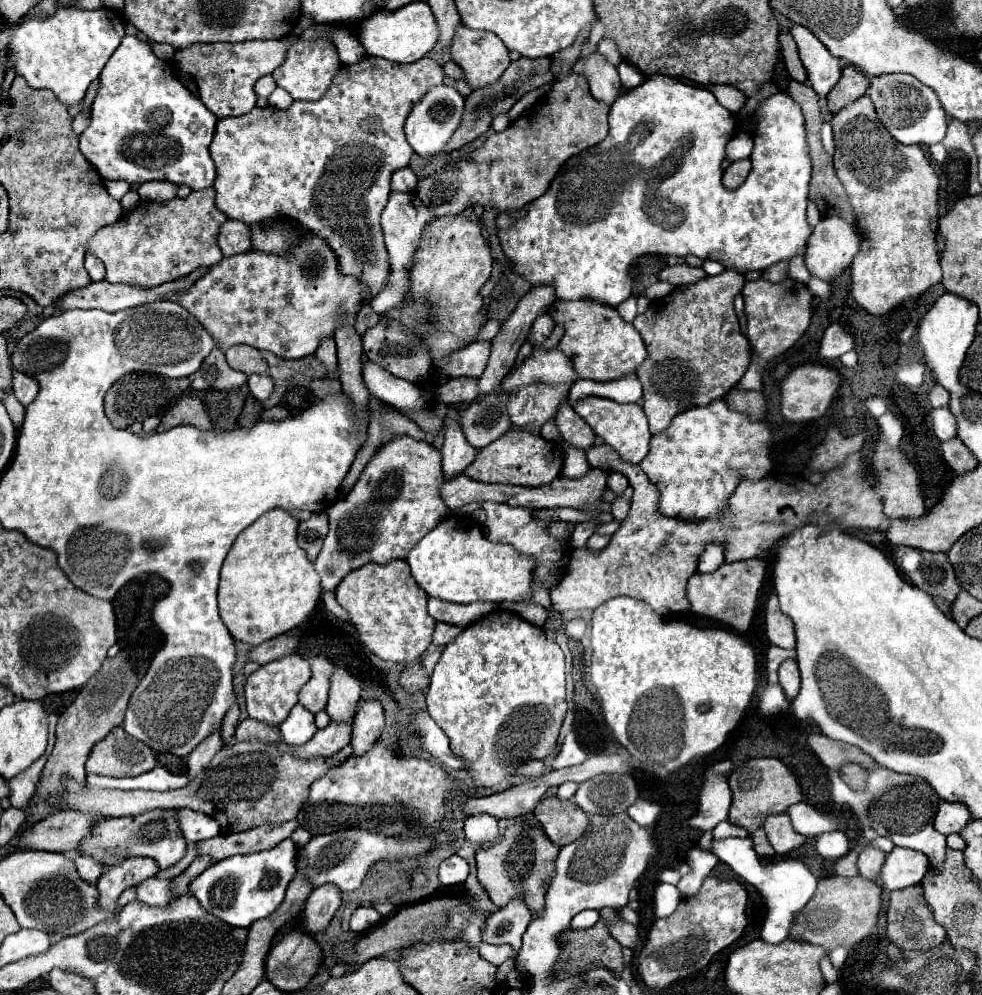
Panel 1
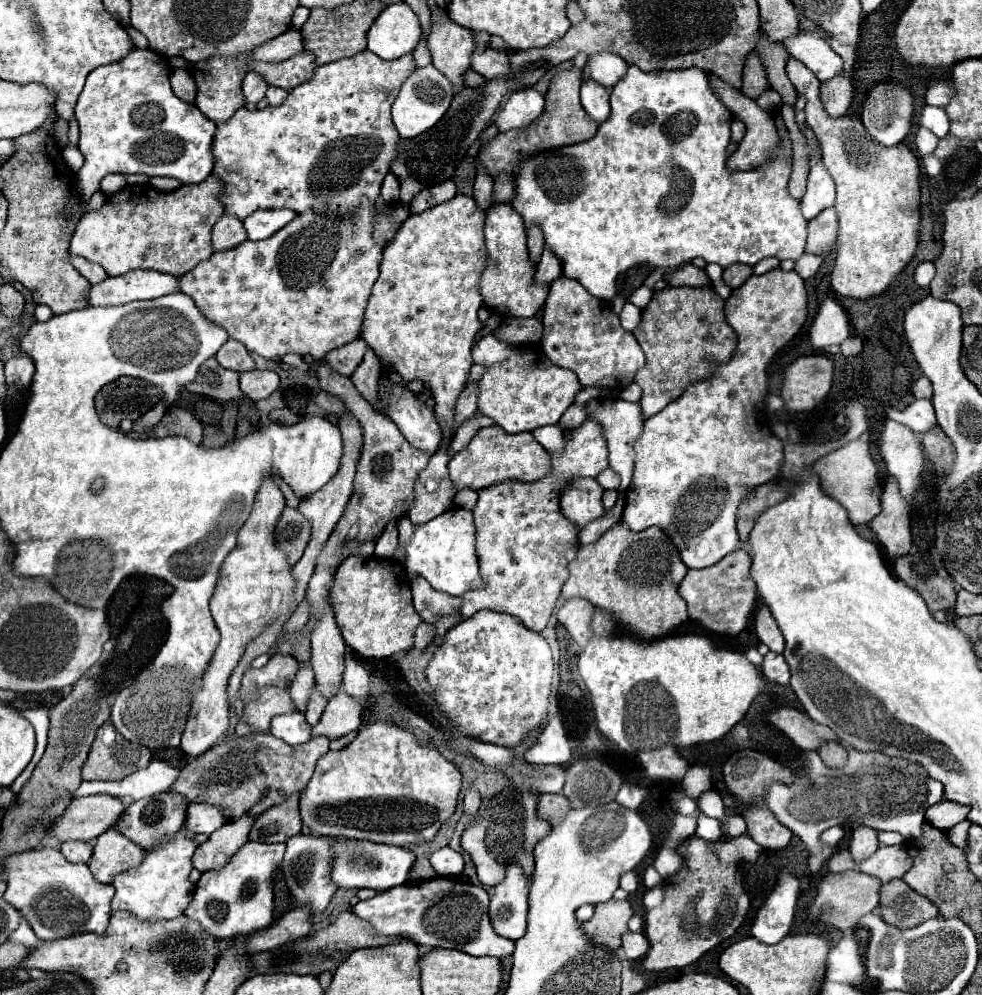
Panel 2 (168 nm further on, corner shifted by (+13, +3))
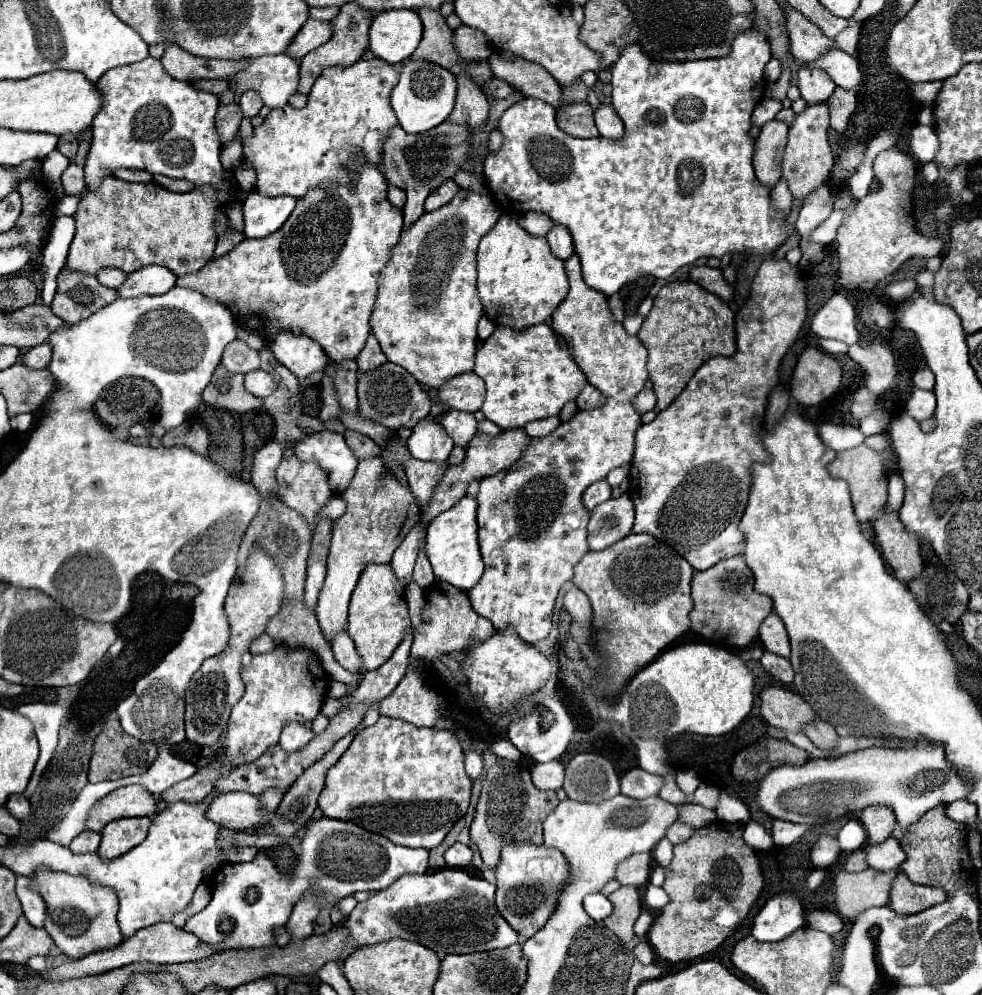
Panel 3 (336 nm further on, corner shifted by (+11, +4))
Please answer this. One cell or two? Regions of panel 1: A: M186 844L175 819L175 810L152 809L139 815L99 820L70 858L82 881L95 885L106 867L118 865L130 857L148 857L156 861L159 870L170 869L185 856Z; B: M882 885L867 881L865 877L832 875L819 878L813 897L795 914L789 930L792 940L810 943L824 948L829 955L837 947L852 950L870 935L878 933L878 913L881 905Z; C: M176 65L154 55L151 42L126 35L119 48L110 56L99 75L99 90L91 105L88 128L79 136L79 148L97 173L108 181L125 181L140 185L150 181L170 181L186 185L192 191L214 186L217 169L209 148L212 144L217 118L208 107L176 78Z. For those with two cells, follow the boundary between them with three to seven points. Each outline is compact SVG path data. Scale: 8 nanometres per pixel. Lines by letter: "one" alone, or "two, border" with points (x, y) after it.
A: two, border (74, 853), (92, 856), (105, 867)
B: one
C: one

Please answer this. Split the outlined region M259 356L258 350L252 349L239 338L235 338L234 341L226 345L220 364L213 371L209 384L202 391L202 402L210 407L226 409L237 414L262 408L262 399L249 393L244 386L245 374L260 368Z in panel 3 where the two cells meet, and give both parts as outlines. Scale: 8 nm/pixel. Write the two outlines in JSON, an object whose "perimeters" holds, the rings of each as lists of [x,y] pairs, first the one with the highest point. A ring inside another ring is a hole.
{"perimeters":[[[[235,338],[228,345],[222,355],[220,364],[231,373],[250,373],[260,368],[260,358],[258,350],[252,349],[242,339]]],[[[219,364],[202,391],[202,402],[210,407],[226,409],[237,414],[262,408],[262,399],[249,393],[242,373],[231,373]]]]}

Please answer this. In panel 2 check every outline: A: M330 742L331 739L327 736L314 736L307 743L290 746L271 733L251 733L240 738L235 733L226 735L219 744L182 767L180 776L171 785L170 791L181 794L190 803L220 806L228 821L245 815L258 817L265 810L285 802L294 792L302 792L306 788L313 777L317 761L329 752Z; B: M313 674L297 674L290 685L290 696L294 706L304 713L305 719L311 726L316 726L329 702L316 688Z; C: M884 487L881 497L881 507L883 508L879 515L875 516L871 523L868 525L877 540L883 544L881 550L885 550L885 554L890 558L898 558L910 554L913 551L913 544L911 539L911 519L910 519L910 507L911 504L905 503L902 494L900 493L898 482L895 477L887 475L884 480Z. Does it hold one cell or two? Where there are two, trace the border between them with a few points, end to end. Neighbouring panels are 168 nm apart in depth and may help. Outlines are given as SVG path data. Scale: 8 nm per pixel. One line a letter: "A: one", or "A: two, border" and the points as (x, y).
A: one
B: two, border (315, 687), (312, 689), (305, 712)
C: one

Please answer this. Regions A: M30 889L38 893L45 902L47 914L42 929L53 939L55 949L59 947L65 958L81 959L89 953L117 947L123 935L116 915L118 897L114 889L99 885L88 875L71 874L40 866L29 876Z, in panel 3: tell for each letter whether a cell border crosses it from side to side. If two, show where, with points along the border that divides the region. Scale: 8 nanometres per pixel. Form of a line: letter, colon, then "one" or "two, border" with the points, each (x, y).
A: one

